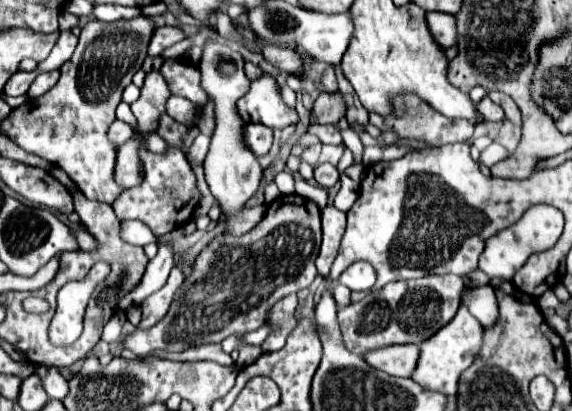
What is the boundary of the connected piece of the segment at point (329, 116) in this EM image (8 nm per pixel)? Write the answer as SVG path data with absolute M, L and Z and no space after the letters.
M341 91L321 93L315 99L315 121L317 123L339 123L345 117L347 105Z

